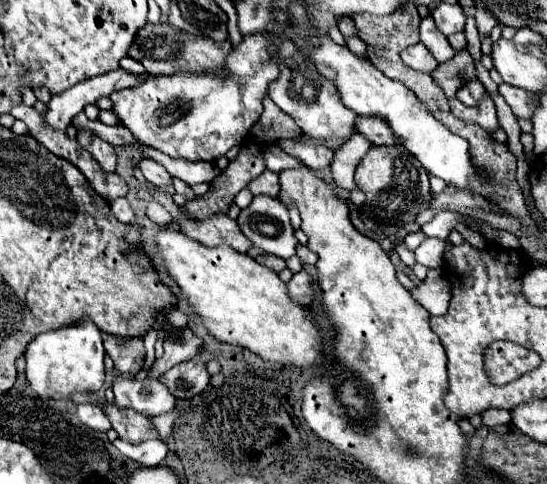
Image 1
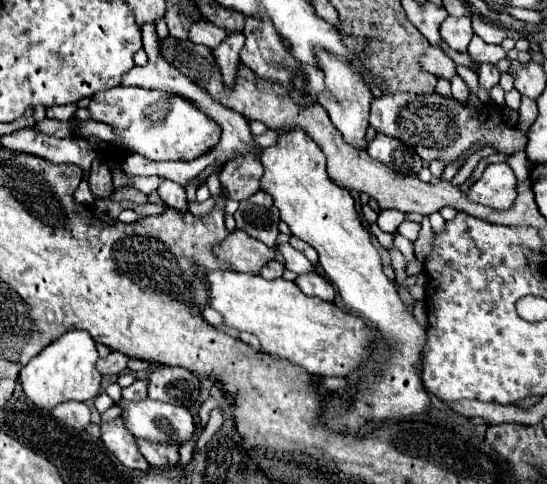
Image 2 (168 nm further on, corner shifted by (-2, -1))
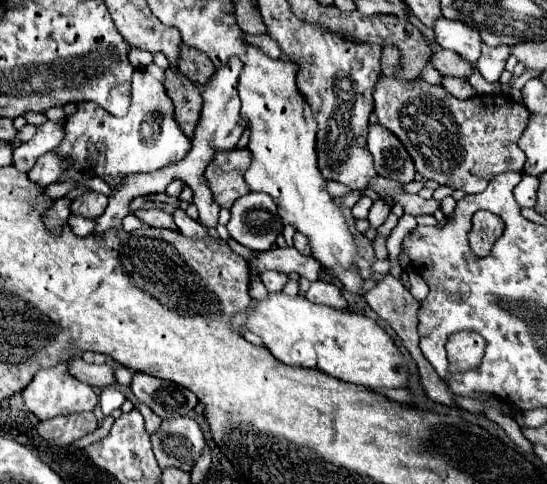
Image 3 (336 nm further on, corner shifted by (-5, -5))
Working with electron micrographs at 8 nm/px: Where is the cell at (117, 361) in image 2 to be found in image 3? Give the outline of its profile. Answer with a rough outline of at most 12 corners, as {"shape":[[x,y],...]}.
{"shape":[[82,358],[68,362],[68,374],[90,386],[114,384],[114,368],[88,364]]}

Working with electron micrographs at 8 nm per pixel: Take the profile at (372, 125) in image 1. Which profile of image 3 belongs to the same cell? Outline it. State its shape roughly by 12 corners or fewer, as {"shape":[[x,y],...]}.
{"shape":[[382,48],[378,122],[416,172],[466,194],[524,168],[526,106],[398,80]]}

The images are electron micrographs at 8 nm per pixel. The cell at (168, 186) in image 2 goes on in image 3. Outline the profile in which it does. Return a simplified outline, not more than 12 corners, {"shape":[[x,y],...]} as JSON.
{"shape":[[182,210],[174,212],[178,230],[188,238],[208,236],[200,222],[188,218]]}

